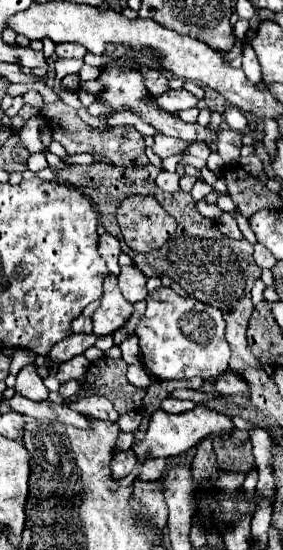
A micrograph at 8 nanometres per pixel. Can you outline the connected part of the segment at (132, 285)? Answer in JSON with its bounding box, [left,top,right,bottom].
[118,266,146,304]

